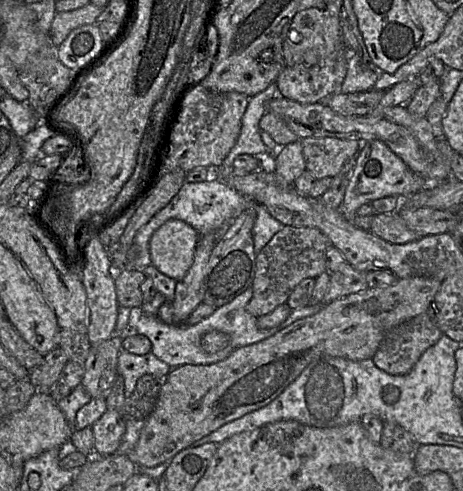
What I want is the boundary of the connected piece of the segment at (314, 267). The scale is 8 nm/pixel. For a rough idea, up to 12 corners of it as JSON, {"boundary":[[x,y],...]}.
{"boundary":[[285,225],[256,254],[246,311],[286,303],[327,270],[330,239]]}

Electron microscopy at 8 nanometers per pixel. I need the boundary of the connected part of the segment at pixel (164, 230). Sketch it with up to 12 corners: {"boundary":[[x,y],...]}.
{"boundary":[[170,219],[151,236],[151,264],[176,281],[200,234]]}

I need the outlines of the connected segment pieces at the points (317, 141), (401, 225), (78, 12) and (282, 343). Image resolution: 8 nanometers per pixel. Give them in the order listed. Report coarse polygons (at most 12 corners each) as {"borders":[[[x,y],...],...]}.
{"borders":[[[334,137],[301,139],[306,170],[335,177],[362,142]],[[397,212],[374,214],[370,232],[392,244],[419,238]],[[91,3],[56,12],[50,39],[59,47],[69,33],[94,24],[104,7]],[[442,281],[324,305],[224,360],[172,368],[149,468],[269,404],[318,357],[371,359]]]}

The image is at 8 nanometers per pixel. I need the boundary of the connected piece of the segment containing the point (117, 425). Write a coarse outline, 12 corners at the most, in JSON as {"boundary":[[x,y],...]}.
{"boundary":[[107,409],[91,426],[92,456],[116,454],[125,421]]}

